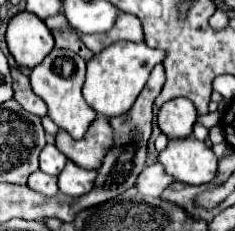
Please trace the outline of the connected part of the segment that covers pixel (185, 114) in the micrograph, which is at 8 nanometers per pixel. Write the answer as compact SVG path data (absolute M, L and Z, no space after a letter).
M185 97L167 101L157 113L157 125L169 139L189 137L195 121L197 121L197 111L193 109L193 103Z

